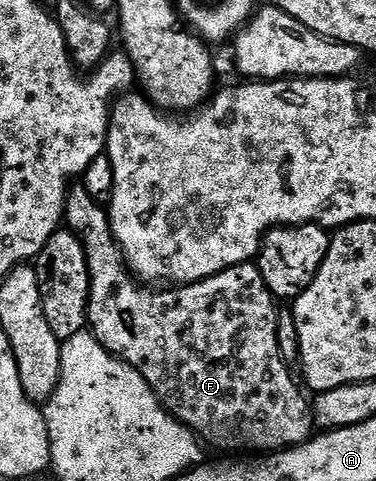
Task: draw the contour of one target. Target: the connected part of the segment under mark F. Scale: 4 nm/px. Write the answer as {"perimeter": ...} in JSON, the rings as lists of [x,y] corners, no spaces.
{"perimeter":[[[74,184],[70,186],[69,200],[65,204],[64,221],[67,223],[68,229],[72,230],[73,234],[83,244],[83,248],[85,249],[85,256],[89,259],[89,320],[87,323],[88,329],[99,340],[99,344],[103,344],[103,348],[107,348],[107,352],[111,352],[117,358],[122,358],[124,362],[127,363],[127,365],[129,365],[131,368],[135,368],[141,373],[141,375],[143,376],[143,380],[147,380],[147,384],[155,392],[155,396],[162,402],[162,404],[165,406],[165,409],[168,410],[174,418],[179,419],[179,421],[181,421],[181,423],[183,423],[183,425],[185,425],[188,430],[193,431],[193,433],[201,439],[202,443],[209,445],[210,442],[210,444],[213,445],[214,448],[217,450],[253,450],[249,452],[276,452],[278,450],[287,450],[291,446],[302,446],[304,442],[309,441],[311,435],[314,433],[315,430],[311,402],[308,397],[305,399],[304,396],[301,395],[302,387],[299,385],[298,379],[295,377],[295,374],[295,379],[293,379],[293,374],[291,371],[289,371],[292,370],[290,363],[285,362],[283,360],[283,356],[279,352],[279,324],[277,323],[277,311],[279,309],[279,302],[278,299],[274,298],[273,293],[271,293],[270,290],[267,288],[267,284],[265,283],[265,281],[263,280],[263,276],[261,275],[261,269],[258,268],[257,265],[255,265],[253,262],[244,262],[243,264],[232,266],[231,268],[227,268],[223,272],[219,272],[215,276],[204,278],[203,280],[199,280],[198,282],[186,282],[184,284],[177,284],[174,285],[172,288],[154,288],[152,285],[142,284],[140,281],[138,281],[138,279],[133,277],[133,271],[129,269],[129,266],[125,262],[125,257],[123,256],[123,252],[121,251],[121,245],[117,243],[117,241],[115,240],[115,236],[113,235],[113,229],[111,228],[111,224],[109,223],[108,209],[106,209],[106,207],[102,205],[102,203],[91,200],[91,196],[87,196],[87,188],[83,184]]]}

